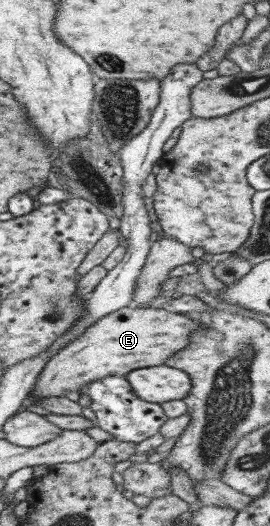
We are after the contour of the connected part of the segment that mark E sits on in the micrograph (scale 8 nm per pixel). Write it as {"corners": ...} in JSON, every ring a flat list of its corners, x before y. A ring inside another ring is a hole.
{"corners":[[128,305,96,320,76,340,66,344,46,362,35,386,33,405,48,397,66,397,69,392,82,392,85,385,110,375,126,376,130,371,166,364,176,351,190,344,190,333,202,330,204,324,167,306,140,308]]}

